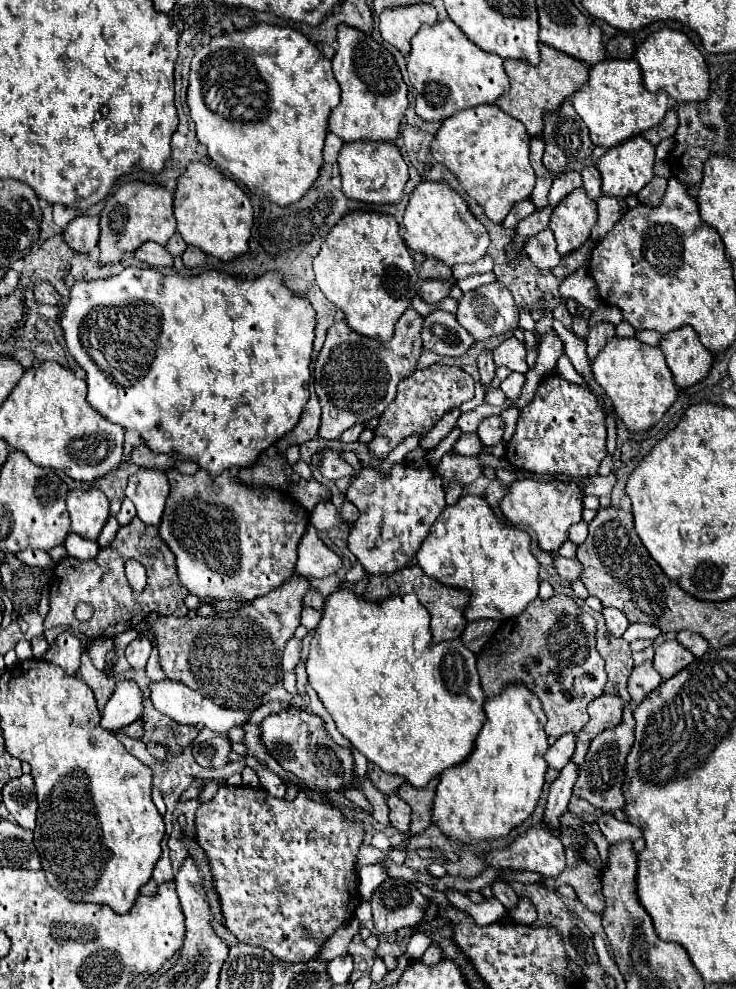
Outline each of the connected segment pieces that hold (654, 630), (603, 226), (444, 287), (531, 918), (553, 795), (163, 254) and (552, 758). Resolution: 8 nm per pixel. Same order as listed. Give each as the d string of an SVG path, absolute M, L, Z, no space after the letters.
M631 624L627 628L627 632L623 634L623 638L627 642L633 640L655 640L661 634L661 630L657 626L647 626L647 624Z
M601 196L597 200L599 206L599 220L595 224L595 228L591 230L591 238L595 242L599 242L603 236L607 236L611 232L611 228L623 218L623 214L627 212L627 202L623 198L611 198L611 196Z
M451 276L449 280L425 280L425 282L421 282L421 298L425 300L425 302L441 302L443 298L447 298L447 294L449 294L449 290L453 288L457 284L457 280L455 280L455 276Z
M519 900L517 908L513 912L509 912L511 918L517 922L517 924L525 924L525 926L531 926L535 920L537 920L537 912L533 908L533 904L529 900Z
M571 760L565 770L561 770L561 776L551 784L549 798L547 798L547 808L545 808L545 822L553 828L559 828L559 816L567 810L569 798L571 798L571 786L579 776L577 764Z
M145 242L135 250L135 258L147 266L153 268L171 268L173 266L173 256L157 242Z
M565 734L553 746L549 746L545 758L547 758L547 764L551 768L561 770L571 760L573 752L575 752L575 736L573 734Z

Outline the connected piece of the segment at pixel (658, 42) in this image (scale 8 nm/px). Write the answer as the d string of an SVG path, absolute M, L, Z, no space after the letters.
M661 28L653 32L645 42L641 42L635 50L635 60L641 66L643 84L649 92L665 90L677 102L691 102L707 98L709 94L709 72L701 52L693 46L687 34L671 28Z

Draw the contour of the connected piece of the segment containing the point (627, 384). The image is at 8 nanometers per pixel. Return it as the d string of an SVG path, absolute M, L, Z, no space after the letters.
M615 336L609 340L593 360L593 376L613 400L615 414L629 432L651 428L677 400L677 386L673 382L673 374L669 374L669 368L665 366L663 350L659 346L641 344L637 338Z

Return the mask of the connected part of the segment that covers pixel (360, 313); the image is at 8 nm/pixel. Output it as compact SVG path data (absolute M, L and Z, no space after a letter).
M355 210L347 214L337 226L331 228L331 232L321 244L317 258L313 260L313 270L317 286L337 308L345 312L347 324L355 332L375 340L389 340L393 336L393 328L401 318L401 314L411 306L411 300L417 294L417 284L419 284L415 262L407 250L407 244L399 236L397 220L391 214L365 212L365 210Z

